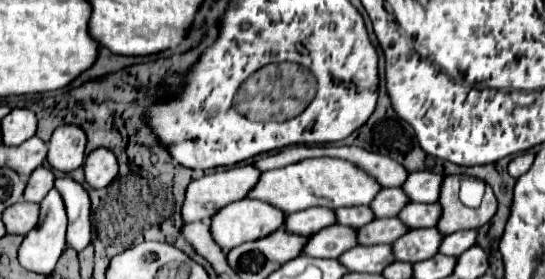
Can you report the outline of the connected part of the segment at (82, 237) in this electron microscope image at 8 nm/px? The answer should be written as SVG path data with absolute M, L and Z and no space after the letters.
M68 176L56 178L54 188L60 192L68 214L66 246L82 252L90 244L90 198L86 190Z

